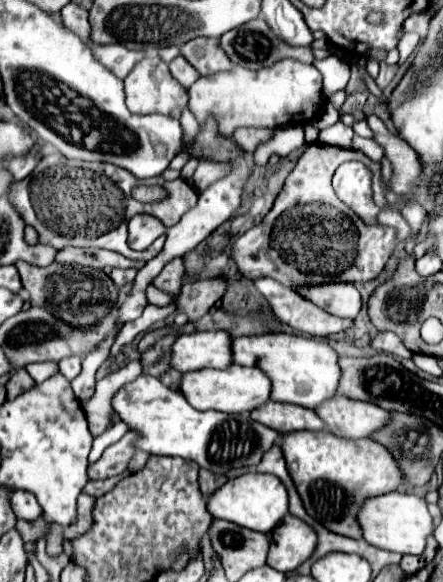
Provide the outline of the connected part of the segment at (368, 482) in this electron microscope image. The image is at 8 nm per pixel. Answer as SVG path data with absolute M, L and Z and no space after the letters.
M295 431L283 435L281 451L305 511L329 531L353 539L361 539L355 515L363 499L389 493L403 483L391 453L373 439L341 439L329 431Z

